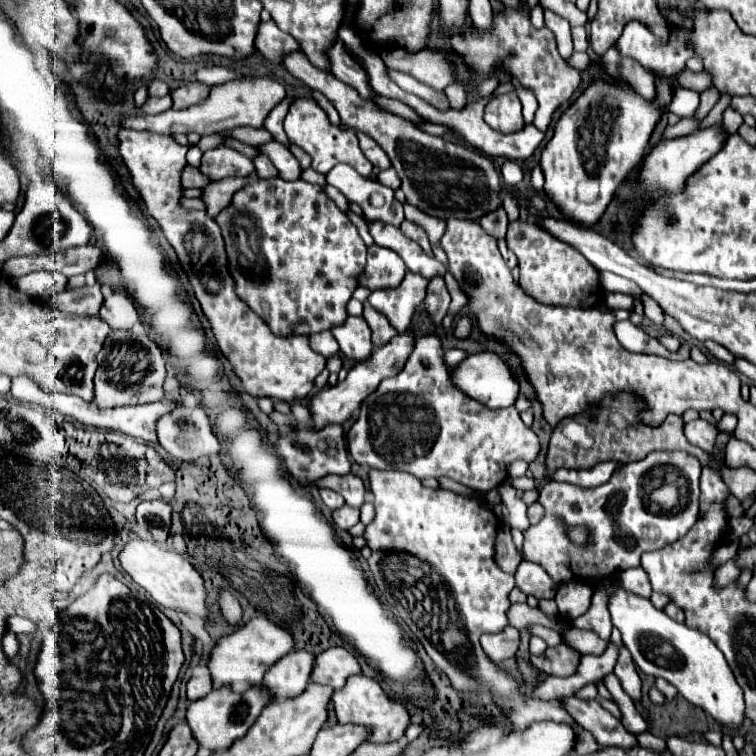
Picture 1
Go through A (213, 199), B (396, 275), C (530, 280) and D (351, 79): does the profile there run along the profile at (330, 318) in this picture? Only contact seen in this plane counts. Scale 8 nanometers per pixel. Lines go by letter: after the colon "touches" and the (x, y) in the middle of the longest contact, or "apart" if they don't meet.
A: touches (232, 197)
B: touches (364, 267)
C: apart
D: apart

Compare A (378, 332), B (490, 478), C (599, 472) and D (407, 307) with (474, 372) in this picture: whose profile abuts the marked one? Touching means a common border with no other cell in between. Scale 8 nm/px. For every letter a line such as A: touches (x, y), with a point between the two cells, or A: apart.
A: apart
B: touches (472, 397)
C: apart
D: apart

